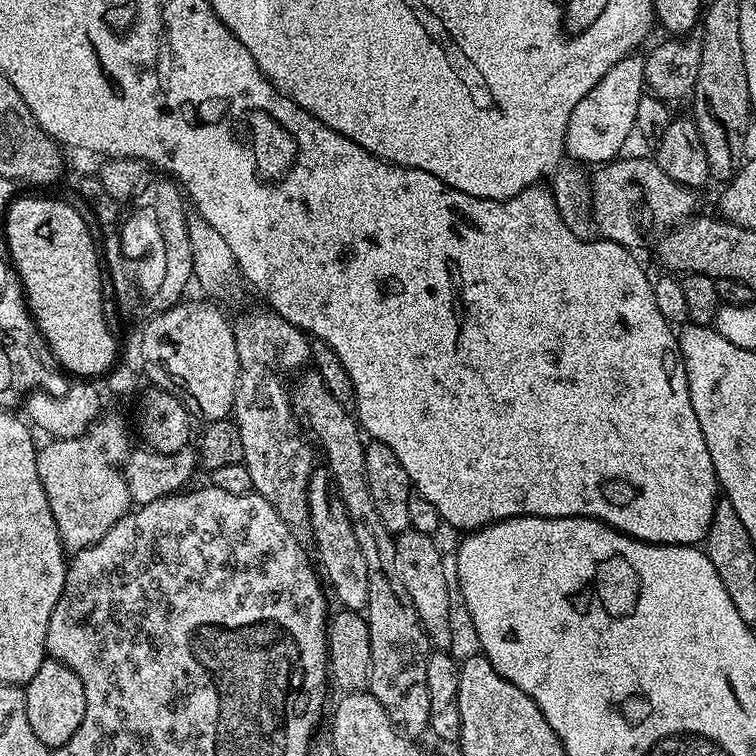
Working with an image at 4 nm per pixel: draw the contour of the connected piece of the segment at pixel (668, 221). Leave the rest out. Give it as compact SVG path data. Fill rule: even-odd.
M626 156L595 169L596 177L591 177L590 180L590 220L595 231L596 228L600 231L597 233L601 237L613 240L615 244L621 244L623 248L637 250L636 248L644 248L647 244L655 245L665 234L689 219L697 211L695 210L697 193L691 188L675 184L670 174L666 174L666 170L662 170L662 166L656 164L655 159Z

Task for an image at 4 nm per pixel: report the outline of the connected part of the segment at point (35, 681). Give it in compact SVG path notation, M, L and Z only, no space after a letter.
M46 658L42 666L38 666L38 674L34 674L34 678L30 678L28 683L23 685L23 689L26 694L26 714L30 717L30 726L38 739L50 750L58 749L70 742L70 738L74 738L74 730L82 726L82 718L86 718L86 690L82 690L82 678L78 678L78 674L70 670L70 666Z

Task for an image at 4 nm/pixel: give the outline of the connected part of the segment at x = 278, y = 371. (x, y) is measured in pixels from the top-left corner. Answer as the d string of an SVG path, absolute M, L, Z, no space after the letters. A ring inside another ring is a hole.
M263 311L234 324L238 382L232 416L242 438L242 462L246 470L250 470L252 492L266 498L266 502L270 502L270 506L274 506L274 510L278 510L280 517L294 530L304 530L308 528L308 483L314 471L313 445L308 445L296 429L289 381L309 363L310 340L277 312Z

